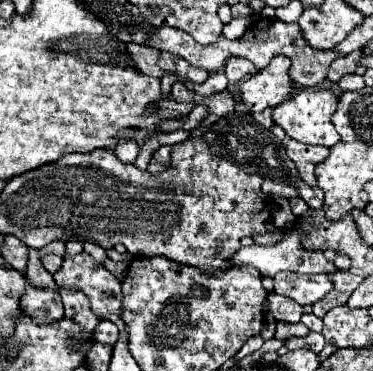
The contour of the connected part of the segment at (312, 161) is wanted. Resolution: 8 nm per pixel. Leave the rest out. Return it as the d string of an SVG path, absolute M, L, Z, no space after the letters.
M290 140L288 146L286 146L286 152L288 152L290 160L296 164L300 178L306 184L316 186L314 166L320 164L330 154L330 148L326 148L326 146L306 146L306 144L300 144L296 140Z

